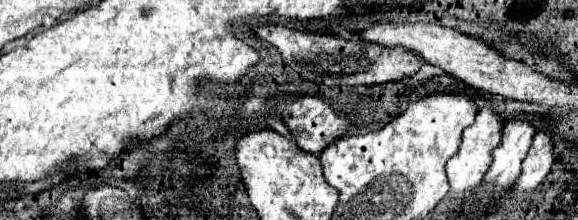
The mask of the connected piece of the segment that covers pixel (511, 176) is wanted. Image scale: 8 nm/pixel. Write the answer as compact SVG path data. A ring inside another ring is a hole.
M511 120L511 122L507 122L505 128L503 128L501 144L493 152L493 162L491 162L489 170L483 176L483 182L487 186L493 186L495 192L513 188L513 184L517 182L517 178L521 176L521 162L523 162L529 146L531 146L533 136L535 136L535 126L531 126L529 122L525 122L525 120Z

